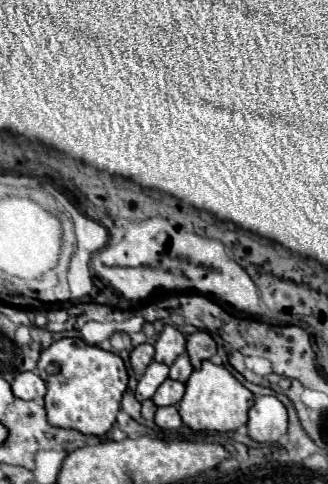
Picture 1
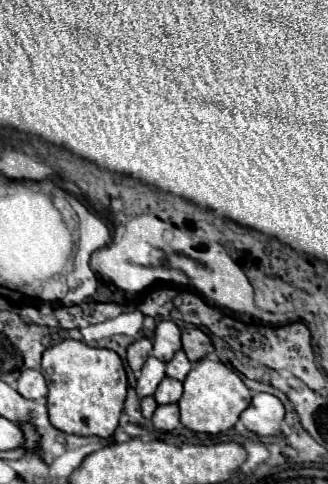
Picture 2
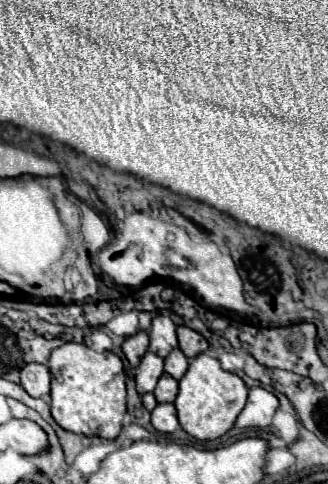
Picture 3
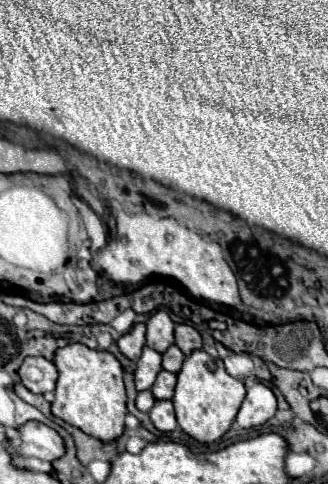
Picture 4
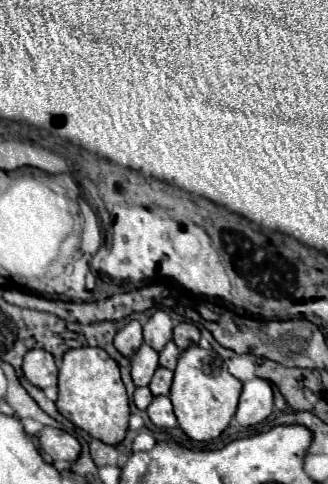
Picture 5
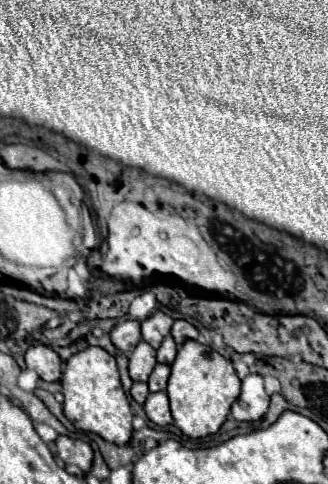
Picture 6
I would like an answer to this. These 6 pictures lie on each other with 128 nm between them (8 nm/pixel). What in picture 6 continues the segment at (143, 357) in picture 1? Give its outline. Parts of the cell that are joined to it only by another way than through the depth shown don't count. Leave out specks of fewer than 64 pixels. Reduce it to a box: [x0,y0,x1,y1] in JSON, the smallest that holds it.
[110,320,142,352]

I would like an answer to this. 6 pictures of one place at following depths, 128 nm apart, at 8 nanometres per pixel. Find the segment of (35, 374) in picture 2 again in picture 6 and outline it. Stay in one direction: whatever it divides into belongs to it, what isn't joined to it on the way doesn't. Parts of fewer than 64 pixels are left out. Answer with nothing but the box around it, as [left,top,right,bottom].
[26,346,62,382]

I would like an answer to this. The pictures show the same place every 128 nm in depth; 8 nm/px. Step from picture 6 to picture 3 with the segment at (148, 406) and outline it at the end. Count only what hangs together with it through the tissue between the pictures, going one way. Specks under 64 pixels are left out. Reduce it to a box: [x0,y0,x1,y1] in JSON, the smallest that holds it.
[152,404,180,432]

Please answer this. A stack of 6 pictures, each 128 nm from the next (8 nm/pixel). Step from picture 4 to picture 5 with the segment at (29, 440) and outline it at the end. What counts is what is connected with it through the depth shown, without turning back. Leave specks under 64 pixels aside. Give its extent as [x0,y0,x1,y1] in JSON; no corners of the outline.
[38,426,80,462]

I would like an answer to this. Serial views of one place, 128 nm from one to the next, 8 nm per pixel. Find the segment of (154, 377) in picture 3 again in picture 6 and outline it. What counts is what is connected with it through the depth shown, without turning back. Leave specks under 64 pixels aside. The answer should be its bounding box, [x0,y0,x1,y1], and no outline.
[130,342,156,382]

